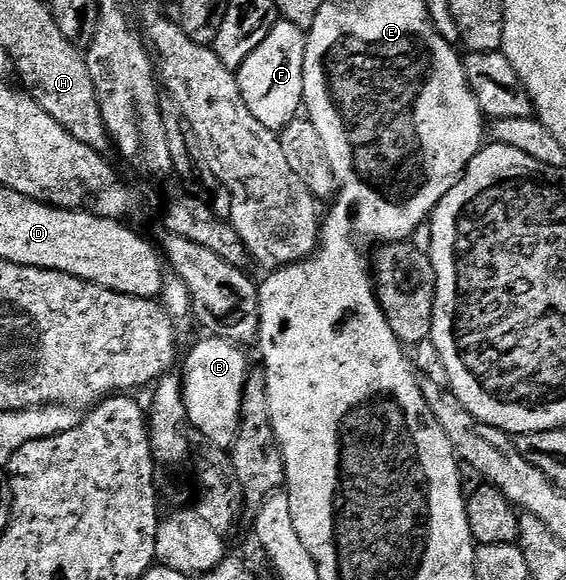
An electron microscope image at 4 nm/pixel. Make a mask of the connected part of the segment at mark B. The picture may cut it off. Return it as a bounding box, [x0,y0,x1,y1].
[180,336,252,451]

